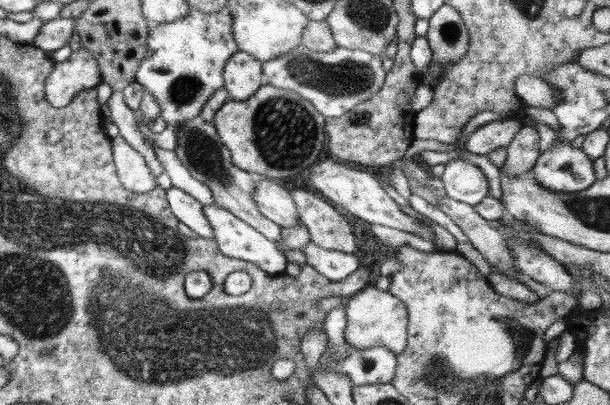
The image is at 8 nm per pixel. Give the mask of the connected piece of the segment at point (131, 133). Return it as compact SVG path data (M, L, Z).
M113 90L105 104L110 110L109 120L118 126L119 134L124 137L126 143L144 156L152 175L157 178L165 169L158 161L154 148L146 144L144 141L146 137L138 130L136 111L124 102L123 93L116 90Z

